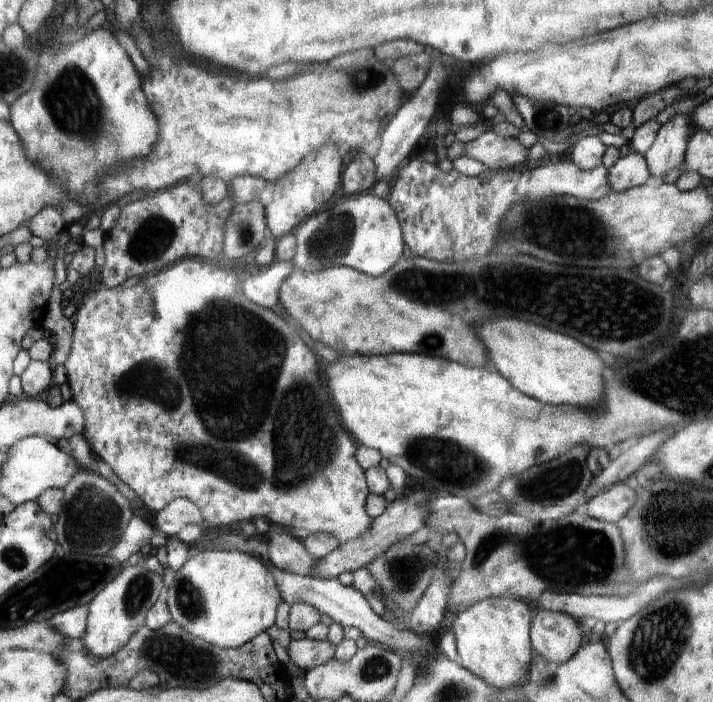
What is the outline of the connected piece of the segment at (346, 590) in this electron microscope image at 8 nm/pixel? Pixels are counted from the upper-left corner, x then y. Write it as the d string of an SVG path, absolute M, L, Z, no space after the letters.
M248 552L248 554L254 556L254 558L258 558L258 560L262 560L268 566L270 574L274 574L274 578L276 578L276 582L278 582L278 586L280 587L280 594L283 595L283 602L287 602L289 605L295 602L310 604L316 610L328 614L340 626L354 626L354 628L358 628L366 640L381 642L382 646L386 648L396 649L403 657L410 657L420 667L425 663L427 657L429 657L427 652L422 652L422 648L425 650L423 646L427 643L428 638L419 638L422 635L417 635L412 630L409 632L407 626L400 629L400 627L392 625L389 621L378 616L378 614L374 613L374 610L370 607L363 594L358 592L354 587L344 586L338 582L338 579L326 580L320 577L302 576L284 572L284 570L277 570L276 566L269 561L268 556L262 556L258 552Z

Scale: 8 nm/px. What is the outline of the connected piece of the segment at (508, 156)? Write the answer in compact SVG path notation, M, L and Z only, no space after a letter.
M492 130L465 145L465 156L479 160L490 169L506 169L522 164L528 154L528 150L520 144L520 139L504 138Z

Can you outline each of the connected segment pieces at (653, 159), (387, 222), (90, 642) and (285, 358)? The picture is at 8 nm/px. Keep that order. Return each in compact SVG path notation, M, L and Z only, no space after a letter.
M676 115L661 126L654 144L646 154L643 154L652 176L662 180L672 168L678 168L684 162L690 132L688 121L690 121L688 116Z
M364 193L346 196L344 202L339 197L335 204L328 207L328 210L316 214L296 231L297 245L292 260L295 269L319 271L338 265L352 267L373 277L386 273L400 261L400 258L408 254L406 240L403 238L402 224L398 224L399 217L398 214L394 214L394 211L391 203L387 199L382 199L382 196L377 197Z
M142 561L124 568L89 605L88 630L84 640L88 650L98 658L108 658L128 646L134 634L146 625L152 607L165 597L166 590L164 575L149 570Z
M194 257L172 266L166 272L142 278L135 287L110 288L104 285L86 297L82 308L73 318L74 339L71 353L64 363L68 382L73 388L74 401L78 401L87 414L87 432L84 436L99 458L108 463L115 474L157 513L166 509L176 499L189 498L200 507L205 526L210 528L232 526L245 520L254 521L262 516L270 523L306 528L312 534L332 533L342 544L356 540L362 533L371 529L372 518L364 512L364 496L368 496L368 486L364 480L364 469L356 458L356 446L350 440L350 434L340 424L340 416L334 408L330 390L320 380L318 358L306 346L294 326L290 326L277 313L274 314L272 309L253 303L243 293L241 276L240 272L234 274L230 270L222 270L218 266L212 266L210 262L202 262L200 258L196 260Z

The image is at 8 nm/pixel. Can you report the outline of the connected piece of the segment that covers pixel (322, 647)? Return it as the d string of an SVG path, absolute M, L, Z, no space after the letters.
M303 635L293 636L287 650L292 664L306 672L326 664L335 656L335 645L326 637L315 640Z

